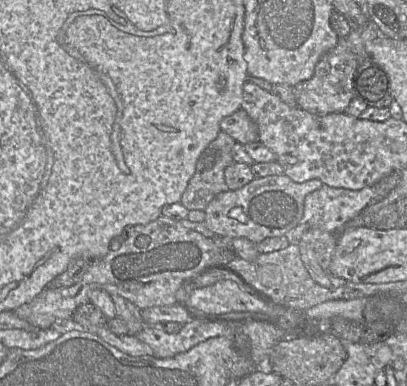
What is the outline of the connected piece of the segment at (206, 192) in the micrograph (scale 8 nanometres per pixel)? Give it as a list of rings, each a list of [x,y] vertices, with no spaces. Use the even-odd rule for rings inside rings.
[[[221,130],[204,149],[180,200],[185,208],[205,210],[217,194],[229,190],[224,171],[234,162],[232,149],[235,143],[234,138]]]

